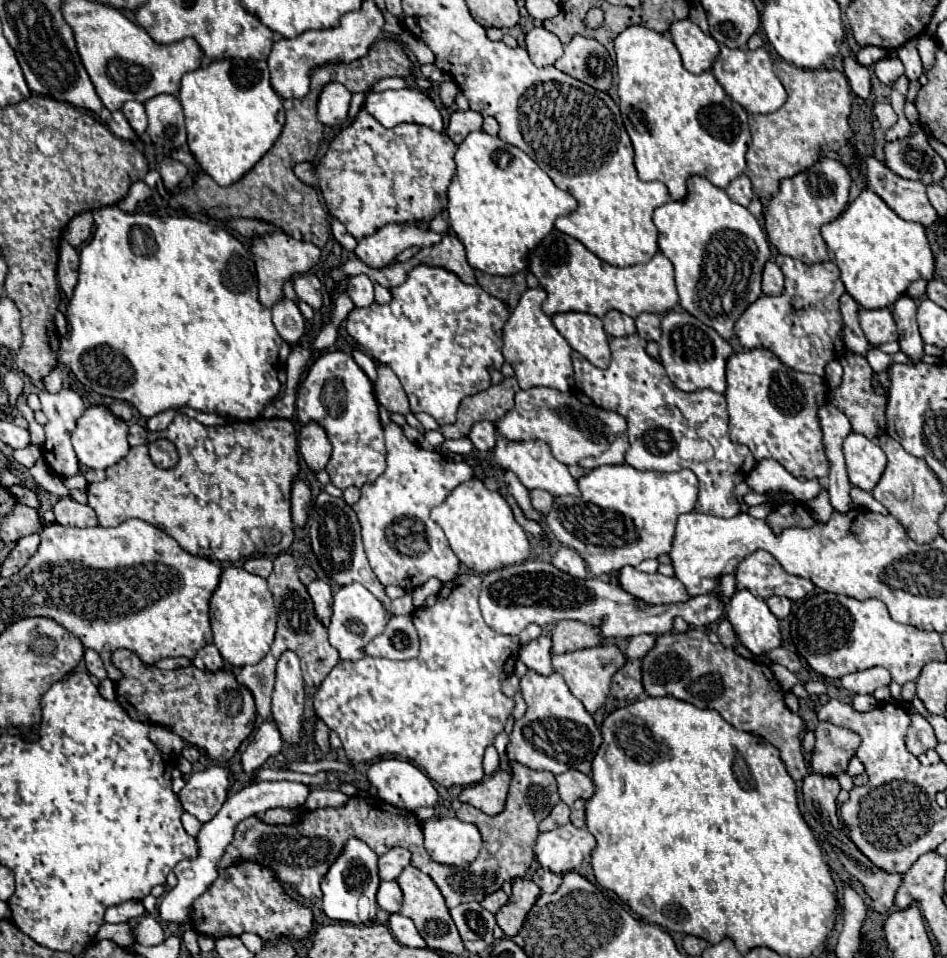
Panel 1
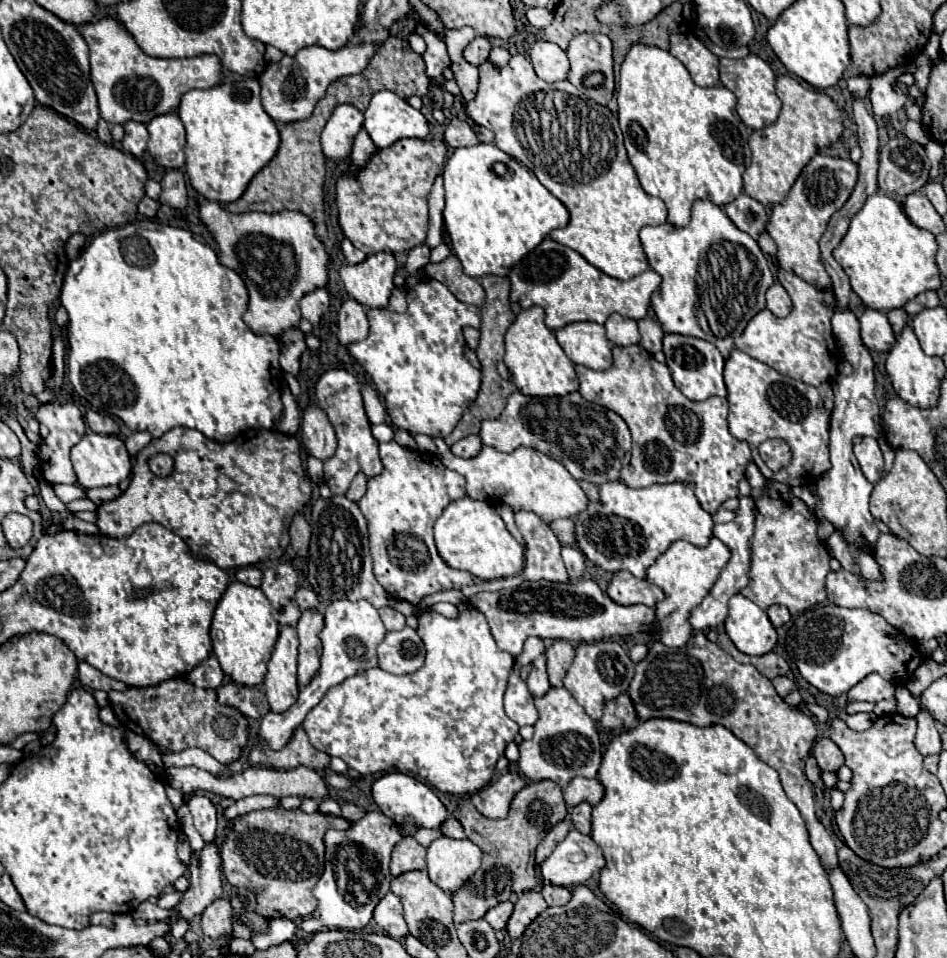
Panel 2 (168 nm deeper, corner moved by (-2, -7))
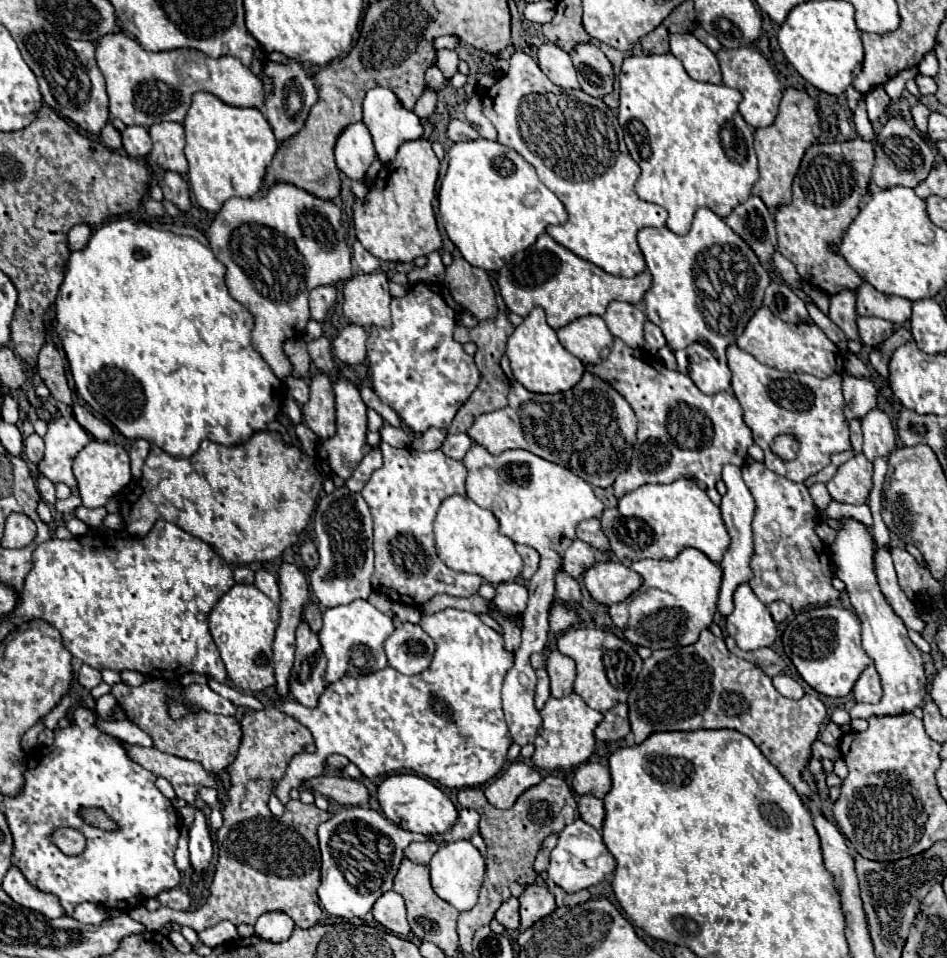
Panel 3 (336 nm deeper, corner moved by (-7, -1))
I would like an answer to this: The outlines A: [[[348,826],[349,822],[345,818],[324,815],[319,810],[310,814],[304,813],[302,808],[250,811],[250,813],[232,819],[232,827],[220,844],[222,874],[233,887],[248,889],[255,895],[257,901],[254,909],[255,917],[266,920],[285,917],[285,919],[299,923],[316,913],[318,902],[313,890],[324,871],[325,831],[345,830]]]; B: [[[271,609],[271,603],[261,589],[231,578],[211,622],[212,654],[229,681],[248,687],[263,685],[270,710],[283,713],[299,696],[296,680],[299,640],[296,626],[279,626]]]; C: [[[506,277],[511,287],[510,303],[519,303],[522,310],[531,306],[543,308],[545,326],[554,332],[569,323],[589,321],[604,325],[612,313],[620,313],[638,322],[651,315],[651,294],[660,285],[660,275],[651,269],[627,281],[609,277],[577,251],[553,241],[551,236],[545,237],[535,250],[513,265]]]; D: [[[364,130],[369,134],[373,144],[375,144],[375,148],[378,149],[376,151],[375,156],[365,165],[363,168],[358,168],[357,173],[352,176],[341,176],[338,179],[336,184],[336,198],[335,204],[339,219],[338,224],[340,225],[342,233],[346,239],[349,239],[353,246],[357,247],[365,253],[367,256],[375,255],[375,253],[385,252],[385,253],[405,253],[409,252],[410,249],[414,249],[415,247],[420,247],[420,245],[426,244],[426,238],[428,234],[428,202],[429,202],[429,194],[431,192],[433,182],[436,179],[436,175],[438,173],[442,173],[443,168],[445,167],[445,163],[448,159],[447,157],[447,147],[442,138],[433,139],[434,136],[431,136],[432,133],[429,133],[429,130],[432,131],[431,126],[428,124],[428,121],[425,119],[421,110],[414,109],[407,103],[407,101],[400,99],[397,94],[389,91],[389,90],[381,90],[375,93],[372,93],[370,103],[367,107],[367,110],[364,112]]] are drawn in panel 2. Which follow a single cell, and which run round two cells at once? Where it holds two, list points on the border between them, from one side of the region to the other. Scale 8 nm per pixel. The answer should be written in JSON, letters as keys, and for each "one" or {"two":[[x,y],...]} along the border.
{"A":"one","B":{"two":[[280,626],[270,656],[266,662],[263,684]]},"C":"one","D":{"two":[[431,136],[424,138],[402,138],[396,140],[388,147],[378,150]]}}

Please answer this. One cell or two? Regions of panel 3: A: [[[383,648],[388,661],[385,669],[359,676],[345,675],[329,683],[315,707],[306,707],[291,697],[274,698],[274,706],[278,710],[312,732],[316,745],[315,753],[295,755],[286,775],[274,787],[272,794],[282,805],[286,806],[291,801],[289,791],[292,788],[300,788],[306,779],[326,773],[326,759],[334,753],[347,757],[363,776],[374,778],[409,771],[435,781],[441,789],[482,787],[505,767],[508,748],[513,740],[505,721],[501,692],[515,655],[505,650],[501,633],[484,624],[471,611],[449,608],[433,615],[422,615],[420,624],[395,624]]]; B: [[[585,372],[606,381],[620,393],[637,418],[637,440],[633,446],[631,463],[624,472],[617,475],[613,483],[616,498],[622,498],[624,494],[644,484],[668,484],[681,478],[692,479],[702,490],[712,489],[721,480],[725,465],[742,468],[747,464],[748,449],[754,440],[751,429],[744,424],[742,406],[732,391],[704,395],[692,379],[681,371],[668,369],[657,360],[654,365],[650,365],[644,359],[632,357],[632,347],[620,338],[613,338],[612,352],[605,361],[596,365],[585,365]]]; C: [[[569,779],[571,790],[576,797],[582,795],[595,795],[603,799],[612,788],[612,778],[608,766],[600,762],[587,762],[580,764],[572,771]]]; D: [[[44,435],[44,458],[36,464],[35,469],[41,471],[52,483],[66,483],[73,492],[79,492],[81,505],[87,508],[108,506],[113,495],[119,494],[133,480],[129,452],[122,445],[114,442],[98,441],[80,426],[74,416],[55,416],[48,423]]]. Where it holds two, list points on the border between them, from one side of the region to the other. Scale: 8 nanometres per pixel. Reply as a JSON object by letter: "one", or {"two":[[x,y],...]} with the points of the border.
{"A":{"two":[[420,624],[434,643],[429,665],[418,674],[411,675],[388,666]]},"B":"one","C":"one","D":{"two":[[92,439],[75,455],[72,461],[72,471],[78,490]]}}

